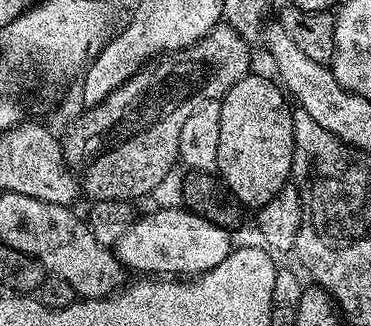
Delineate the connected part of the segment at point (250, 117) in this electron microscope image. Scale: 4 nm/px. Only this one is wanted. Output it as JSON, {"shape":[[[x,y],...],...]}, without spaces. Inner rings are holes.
{"shape":[[[251,73],[239,79],[219,100],[216,171],[245,208],[262,208],[290,183],[294,129],[293,108],[287,102],[285,92],[273,80]]]}

